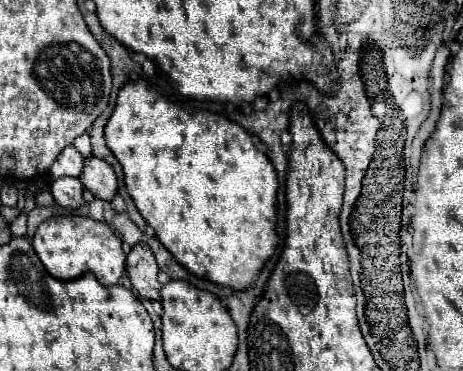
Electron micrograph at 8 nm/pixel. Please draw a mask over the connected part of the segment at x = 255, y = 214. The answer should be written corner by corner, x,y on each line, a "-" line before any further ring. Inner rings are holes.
140,78
136,79
136,81
124,83
122,89
118,91
118,99
116,99
114,111
112,111
112,115
110,115
108,123
106,123
104,137
106,137
106,145
110,147
110,151
114,153
114,157
118,159
118,163
124,169
124,183
126,183
126,189
128,189
130,197
136,203
138,211
142,213
146,223
150,227
154,227
156,237
176,257
176,261
182,267
186,267
190,273
194,273
198,277
204,277
204,279
210,279
214,283
226,285
230,289
246,289
246,287
250,287
254,283
258,271
262,269
264,261
274,253
274,247
278,243
276,227
274,227
276,225
276,191
278,191
276,171
274,171
274,165
270,163
270,159
262,151
258,151
254,147
250,133
244,127
240,127
238,123
234,123
230,119
224,119
222,115
216,115
216,113
204,110
188,112
181,105
173,107
172,102
160,95
160,93
156,93
154,89
150,89
148,82

